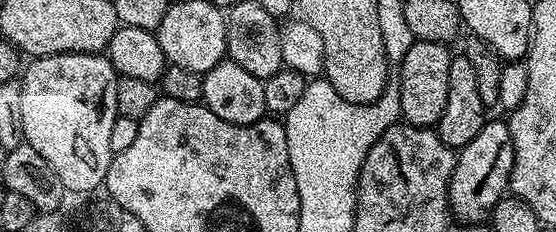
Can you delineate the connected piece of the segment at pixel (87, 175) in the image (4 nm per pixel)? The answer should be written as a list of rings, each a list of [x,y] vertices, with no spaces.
[[[102,53],[97,54],[47,54],[44,58],[31,58],[26,63],[21,74],[21,124],[23,125],[23,141],[26,145],[37,148],[41,152],[41,157],[57,172],[57,180],[61,180],[64,191],[75,194],[87,194],[90,190],[95,190],[104,185],[107,181],[107,169],[112,160],[112,152],[109,148],[109,136],[113,132],[113,120],[119,117],[117,108],[117,84],[120,77],[116,74],[111,59]]]

